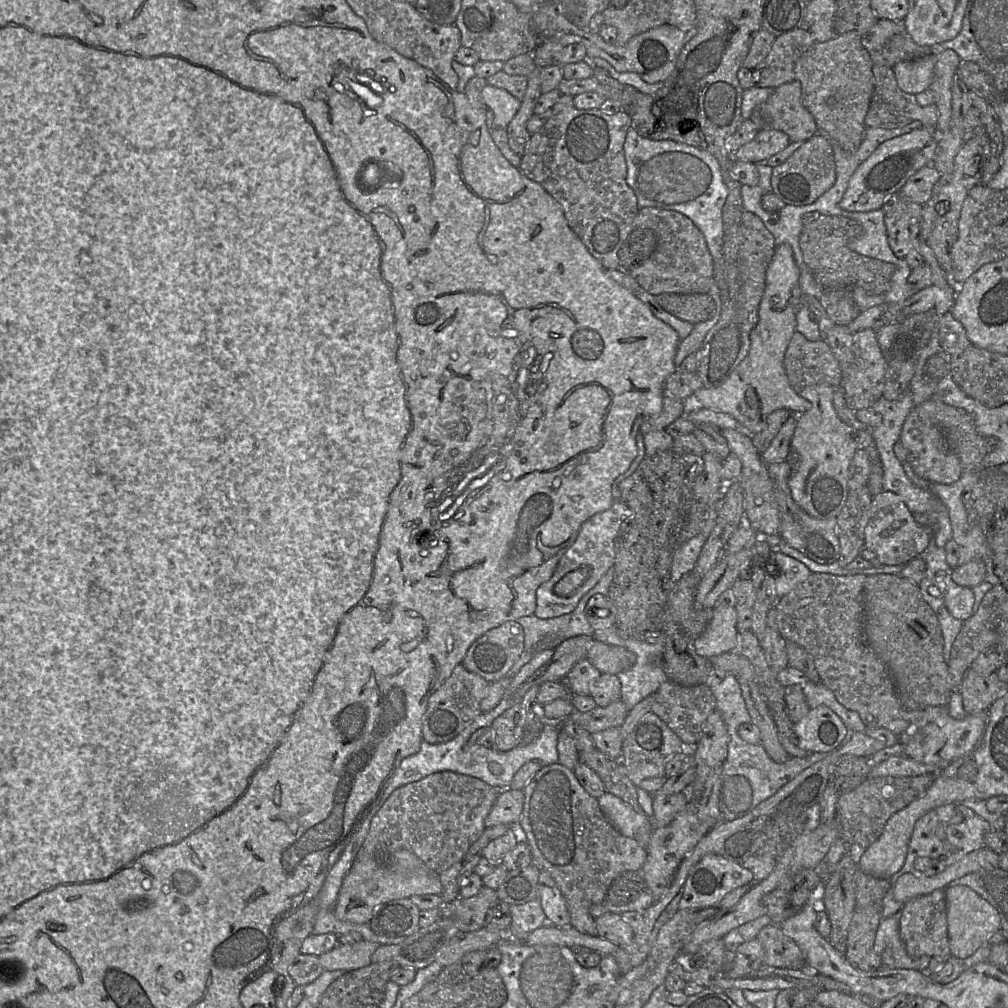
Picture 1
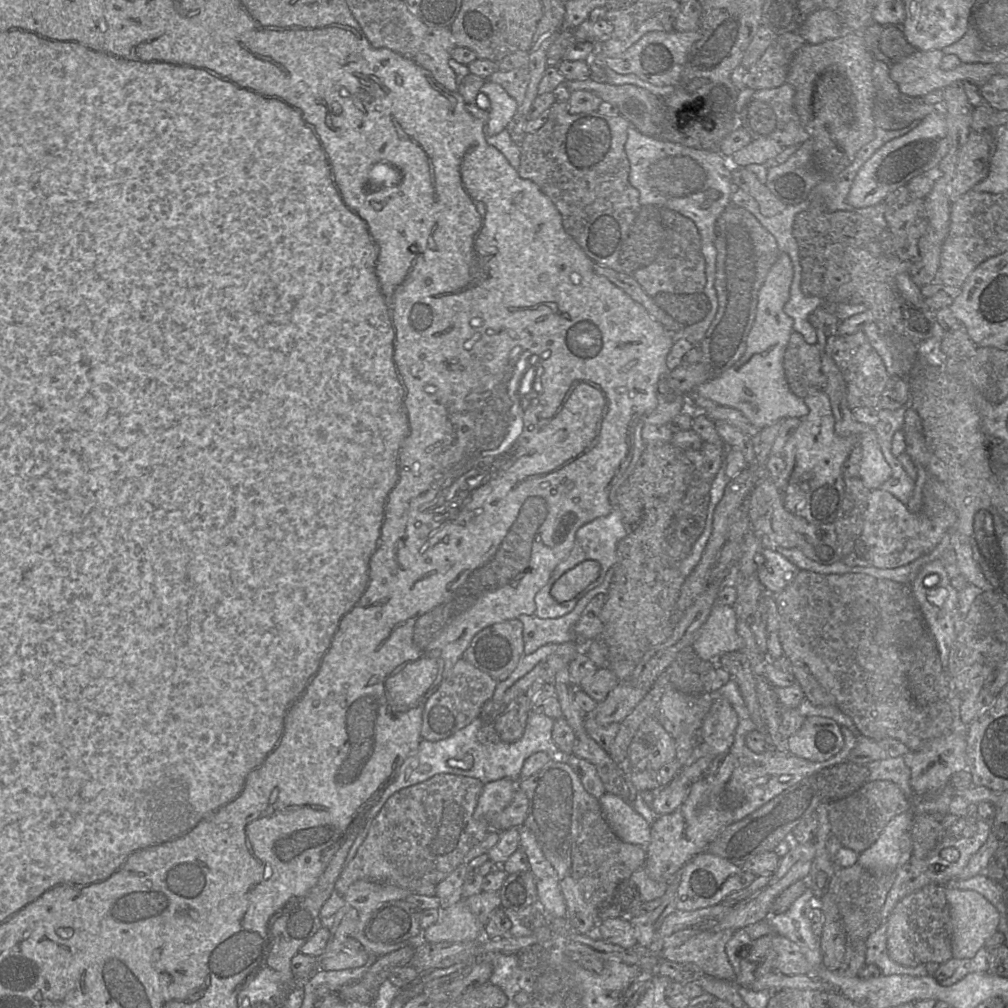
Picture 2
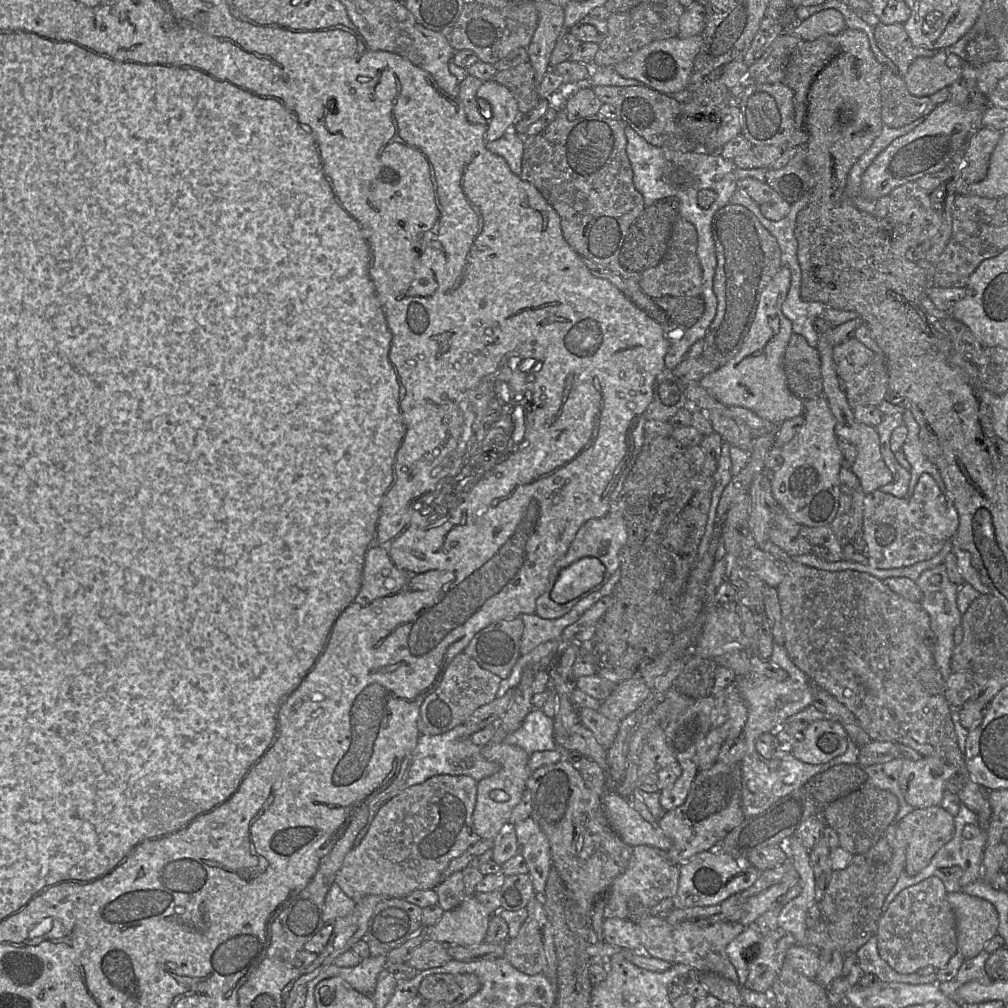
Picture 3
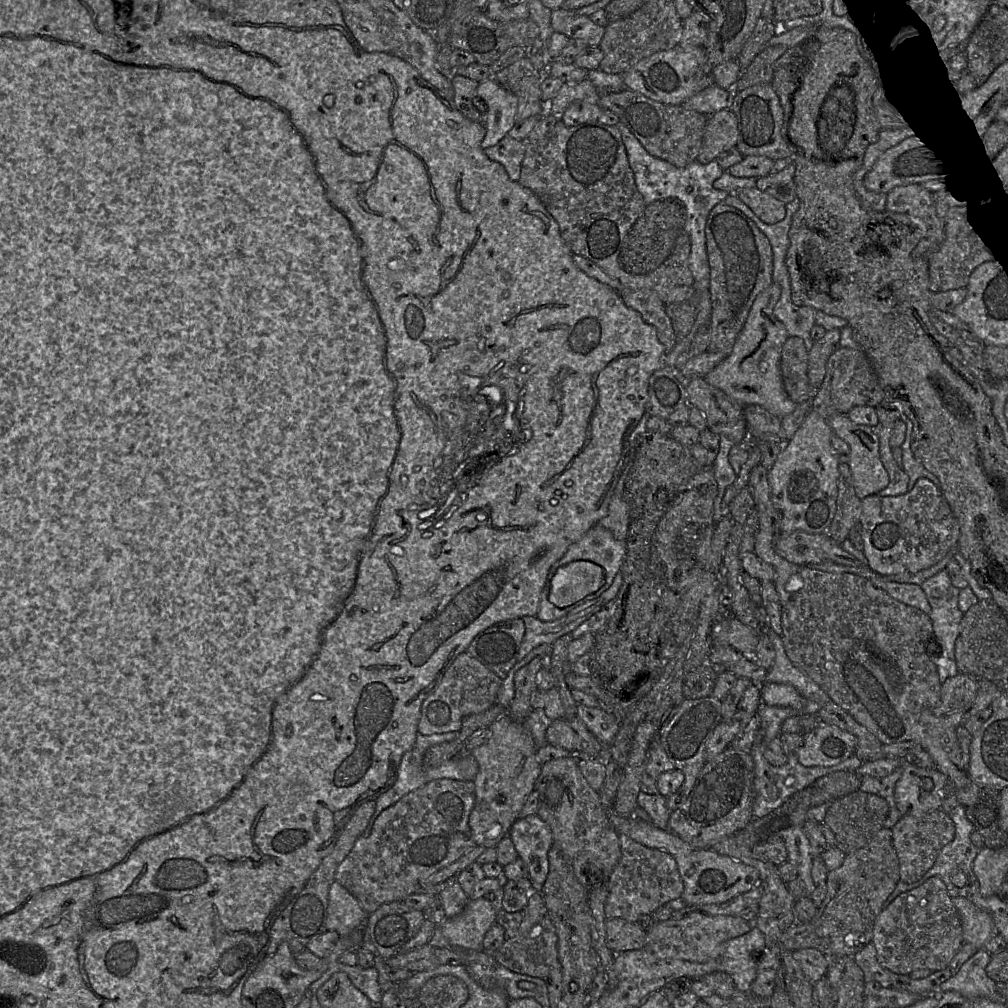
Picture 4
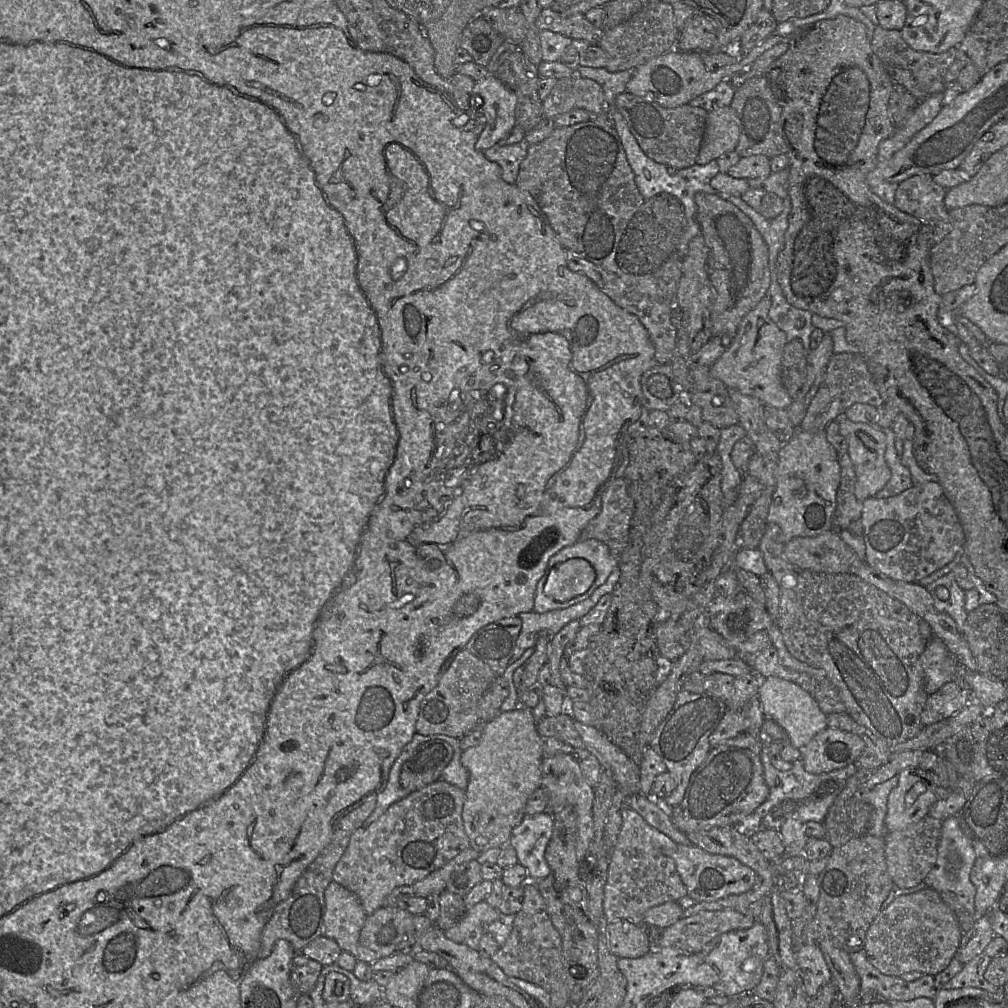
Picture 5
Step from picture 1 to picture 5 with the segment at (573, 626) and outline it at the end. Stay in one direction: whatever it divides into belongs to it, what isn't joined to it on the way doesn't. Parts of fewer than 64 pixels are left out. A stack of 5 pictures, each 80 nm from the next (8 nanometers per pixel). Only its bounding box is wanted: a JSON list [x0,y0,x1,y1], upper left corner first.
[511,566,621,663]

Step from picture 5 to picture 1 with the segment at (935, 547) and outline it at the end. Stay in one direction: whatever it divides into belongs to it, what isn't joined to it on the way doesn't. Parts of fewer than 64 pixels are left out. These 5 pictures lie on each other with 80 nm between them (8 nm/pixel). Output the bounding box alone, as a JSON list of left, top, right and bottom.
[864,491,931,565]

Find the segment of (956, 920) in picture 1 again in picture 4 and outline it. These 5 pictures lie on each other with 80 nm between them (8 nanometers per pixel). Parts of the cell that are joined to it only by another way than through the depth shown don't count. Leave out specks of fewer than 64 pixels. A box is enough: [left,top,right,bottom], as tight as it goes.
[952,897,996,949]

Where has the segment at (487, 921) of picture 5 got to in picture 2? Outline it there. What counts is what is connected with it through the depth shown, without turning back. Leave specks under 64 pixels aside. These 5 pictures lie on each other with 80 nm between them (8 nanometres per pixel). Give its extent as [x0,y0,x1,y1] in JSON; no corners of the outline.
[422,899,483,942]

